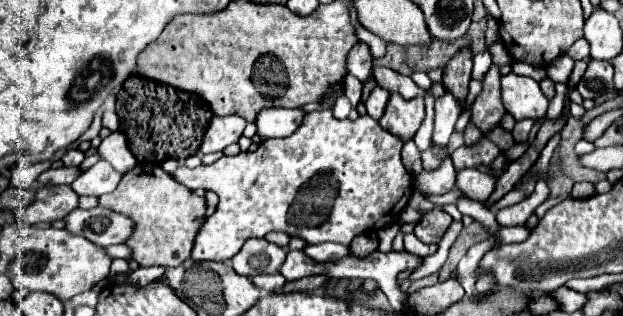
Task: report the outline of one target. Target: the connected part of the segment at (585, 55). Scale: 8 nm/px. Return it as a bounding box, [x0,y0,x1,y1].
[567,38,589,60]

